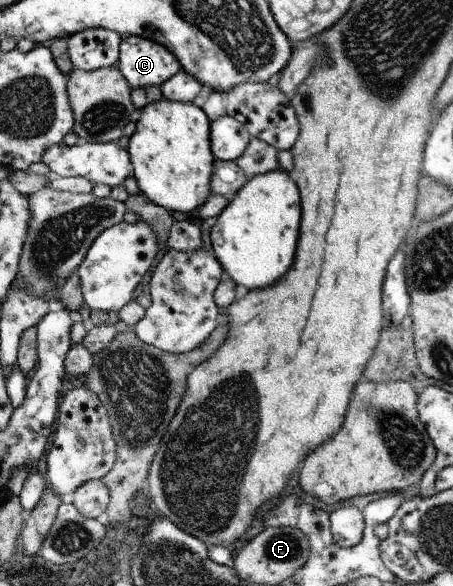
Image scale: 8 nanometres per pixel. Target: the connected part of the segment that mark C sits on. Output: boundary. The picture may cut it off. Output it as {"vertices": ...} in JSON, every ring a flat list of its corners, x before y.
{"vertices":[[140,36,123,37,119,45,118,69,130,87,160,87,182,70,178,58,158,42]]}

